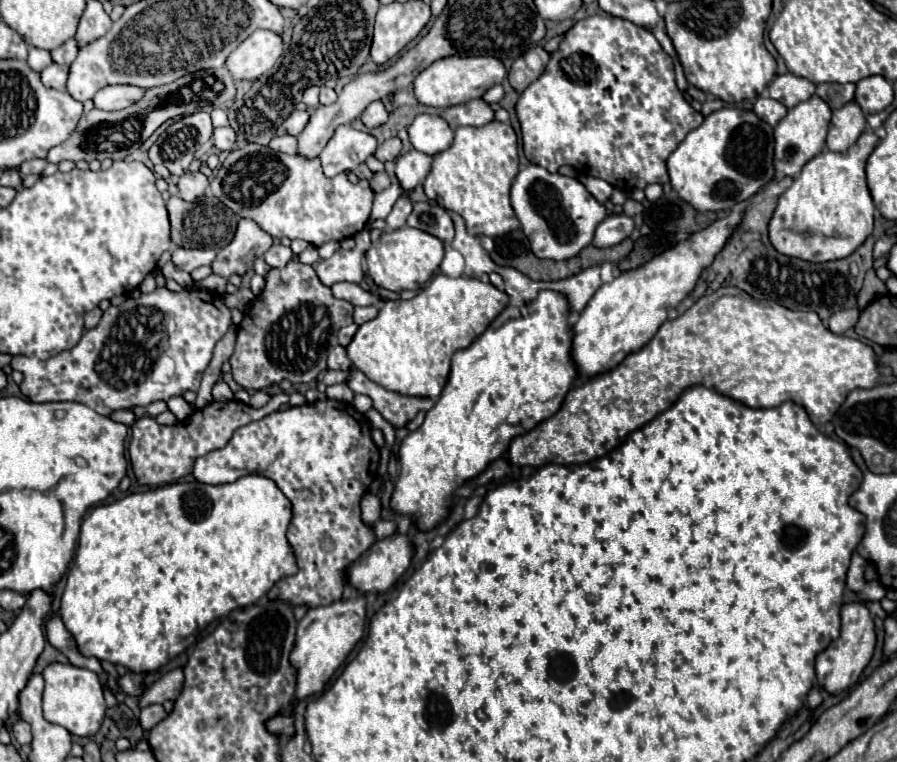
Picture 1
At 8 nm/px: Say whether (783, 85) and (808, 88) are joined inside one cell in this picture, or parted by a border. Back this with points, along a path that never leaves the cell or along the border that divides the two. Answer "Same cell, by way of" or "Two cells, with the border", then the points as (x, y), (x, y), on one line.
Same cell, by way of (794, 83)

